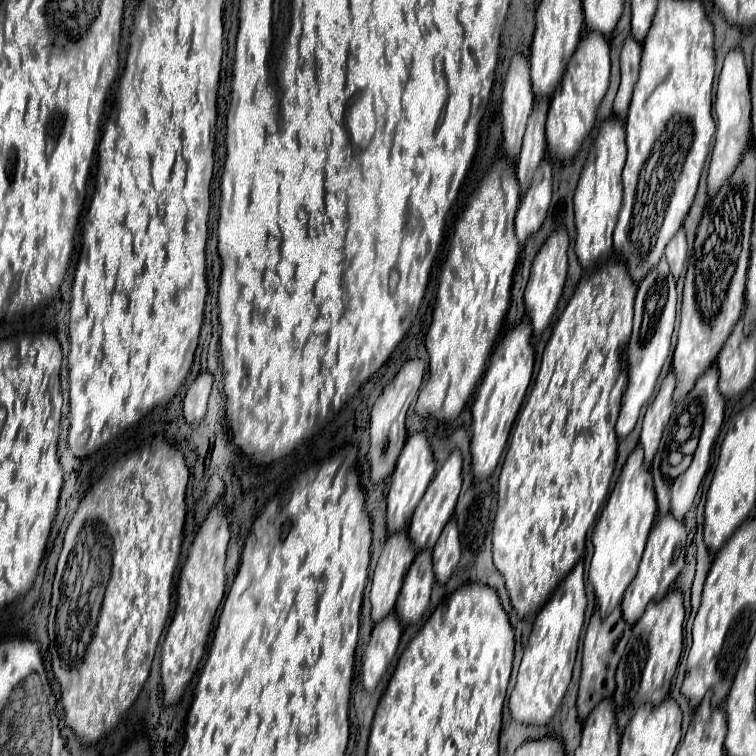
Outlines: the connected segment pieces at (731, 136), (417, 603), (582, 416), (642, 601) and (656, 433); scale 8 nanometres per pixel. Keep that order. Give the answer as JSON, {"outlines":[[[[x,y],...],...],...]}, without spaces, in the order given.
{"outlines":[[[[740,47],[728,51],[720,77],[718,77],[718,91],[716,91],[716,141],[712,149],[710,169],[708,169],[708,195],[716,195],[720,185],[732,175],[732,169],[740,163],[740,153],[748,145],[750,135],[750,89],[748,89],[748,71],[744,63],[744,55]]],[[[424,549],[416,555],[400,589],[400,597],[396,601],[396,615],[404,625],[416,623],[424,615],[430,603],[432,585],[434,585],[432,555],[428,549]]],[[[620,261],[584,275],[564,313],[552,327],[542,355],[542,367],[522,409],[498,481],[498,511],[492,527],[494,565],[504,575],[510,603],[518,617],[536,615],[552,595],[552,589],[572,571],[582,557],[586,533],[602,507],[616,465],[616,419],[621,409],[628,376],[621,360],[632,333],[636,283]]],[[[666,513],[664,517],[658,517],[648,535],[648,543],[646,543],[646,551],[644,551],[640,569],[638,569],[634,581],[628,585],[624,599],[622,599],[622,613],[630,625],[634,625],[642,617],[642,613],[650,601],[656,601],[656,599],[664,597],[664,593],[670,591],[670,585],[674,583],[680,569],[684,567],[684,551],[686,551],[684,523],[674,519],[670,513]]],[[[670,371],[664,381],[660,383],[660,389],[654,397],[654,401],[648,405],[646,415],[644,415],[644,423],[642,423],[642,435],[640,435],[640,445],[644,447],[644,463],[650,465],[654,459],[654,453],[658,449],[660,437],[664,427],[670,421],[670,415],[674,411],[674,381],[676,375]]]]}

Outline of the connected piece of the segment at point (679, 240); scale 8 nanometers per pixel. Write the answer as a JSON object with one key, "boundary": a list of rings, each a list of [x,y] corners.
{"boundary":[[[680,229],[680,231],[670,239],[670,243],[666,245],[666,251],[664,251],[664,255],[666,255],[666,259],[668,259],[668,265],[670,265],[670,273],[672,273],[674,277],[678,277],[678,275],[682,273],[682,269],[684,269],[686,251],[688,251],[688,247],[686,247],[684,229]]]}

